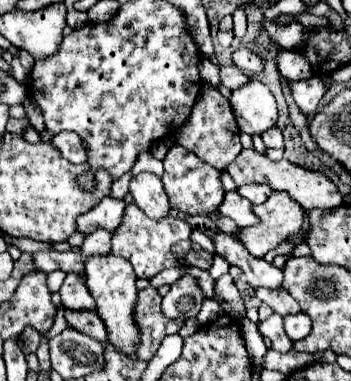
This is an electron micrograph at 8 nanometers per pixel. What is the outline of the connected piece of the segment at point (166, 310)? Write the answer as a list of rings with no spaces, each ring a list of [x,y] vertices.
[[[185,274],[171,284],[171,290],[163,296],[161,310],[167,318],[195,318],[201,308],[203,294],[195,284],[195,278]]]

